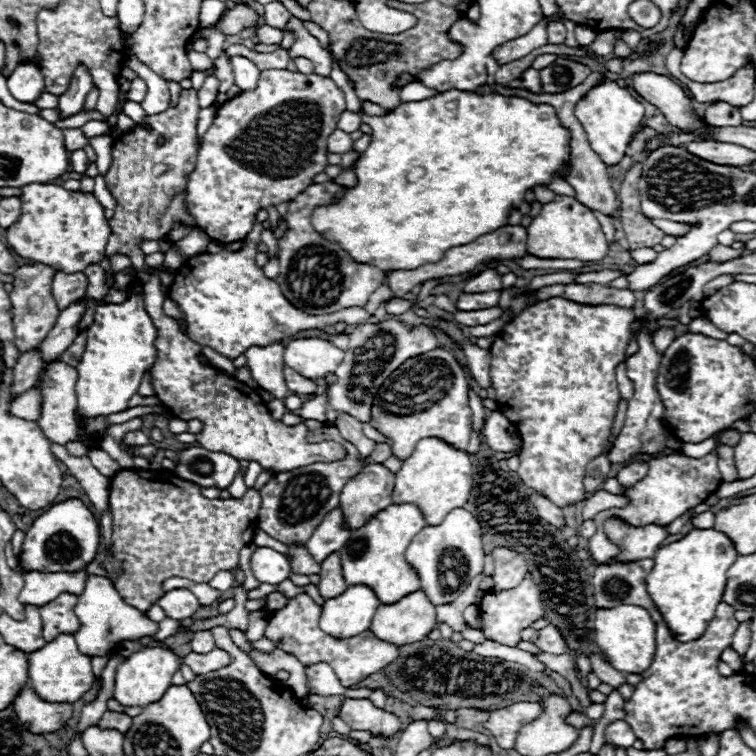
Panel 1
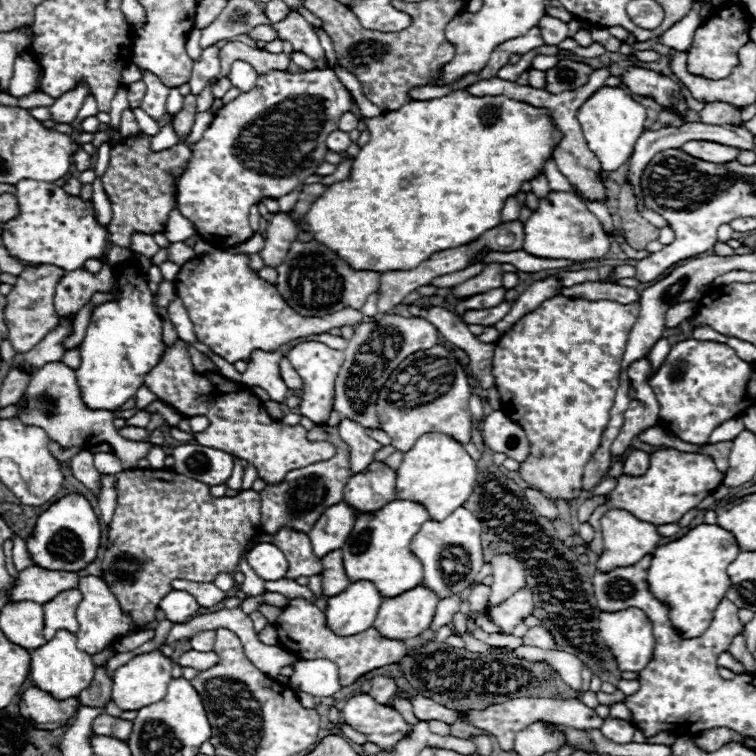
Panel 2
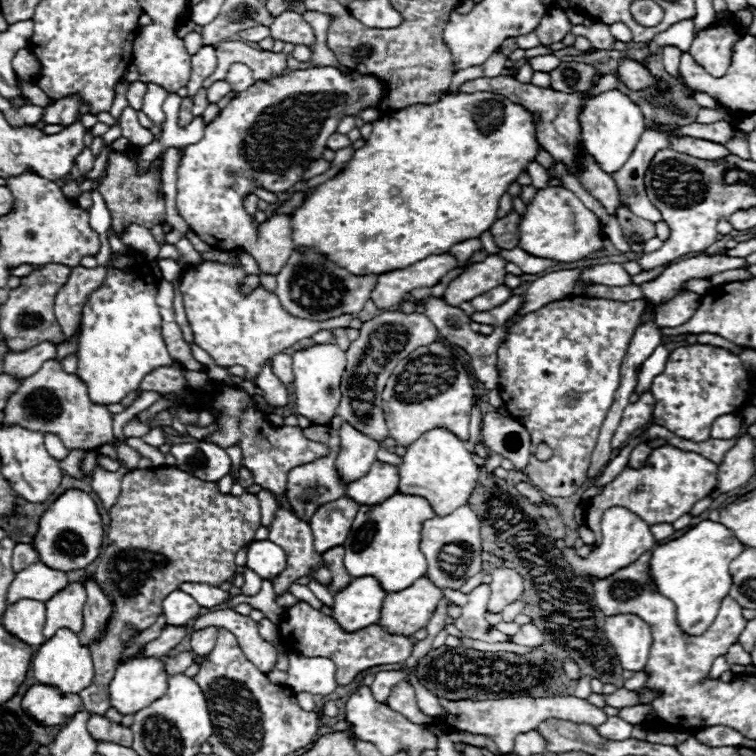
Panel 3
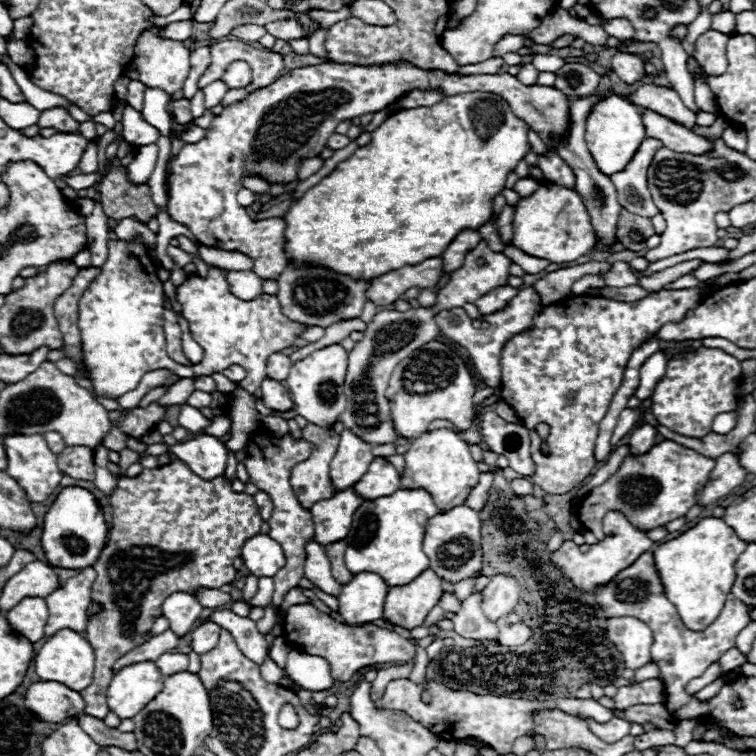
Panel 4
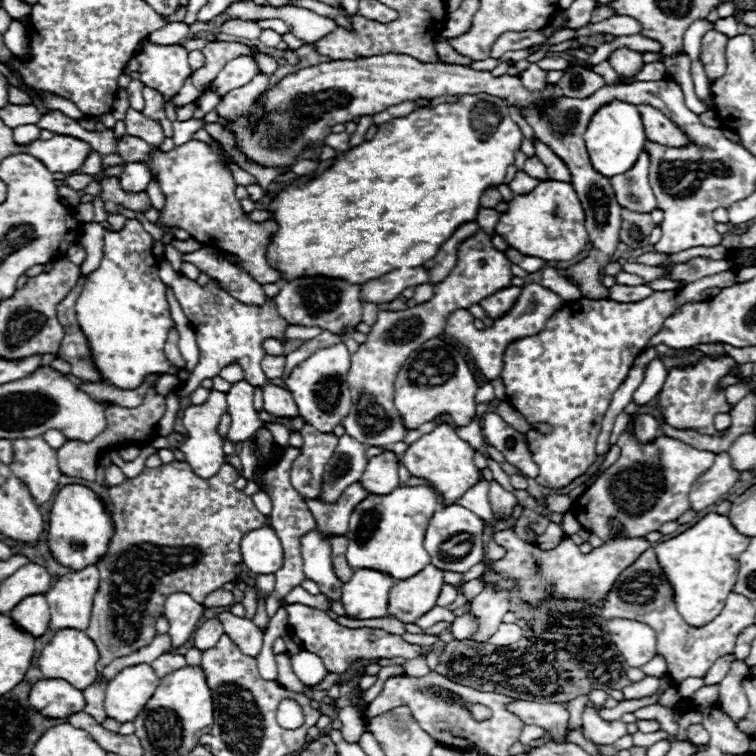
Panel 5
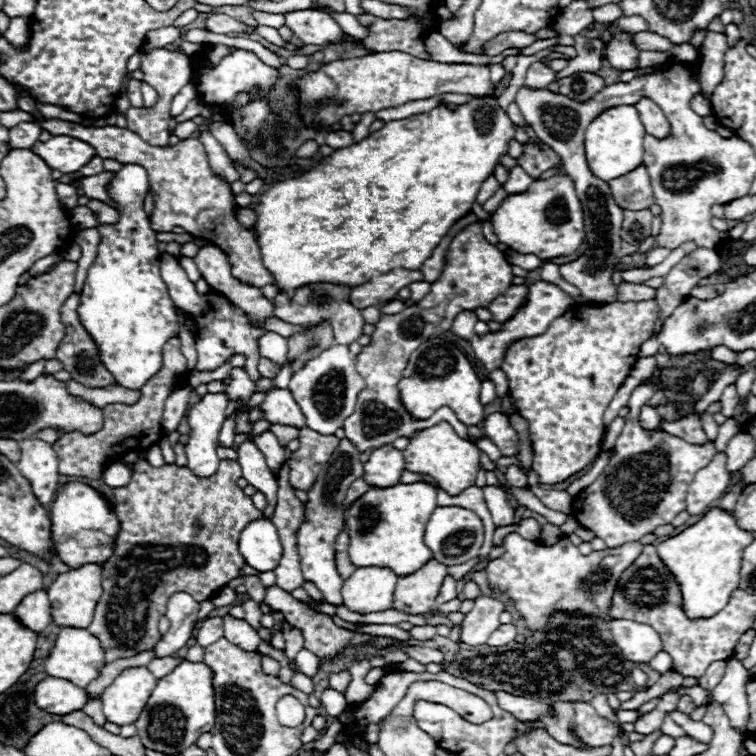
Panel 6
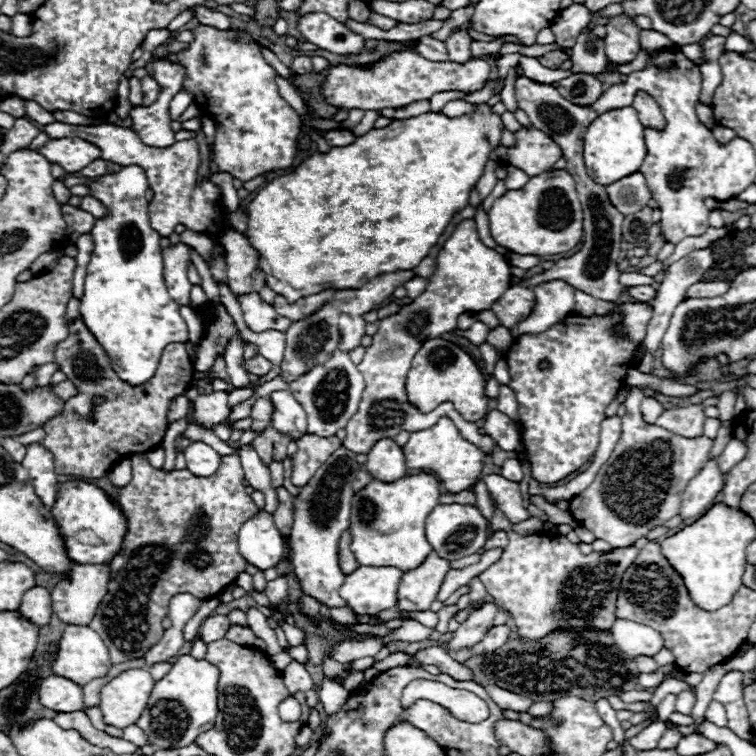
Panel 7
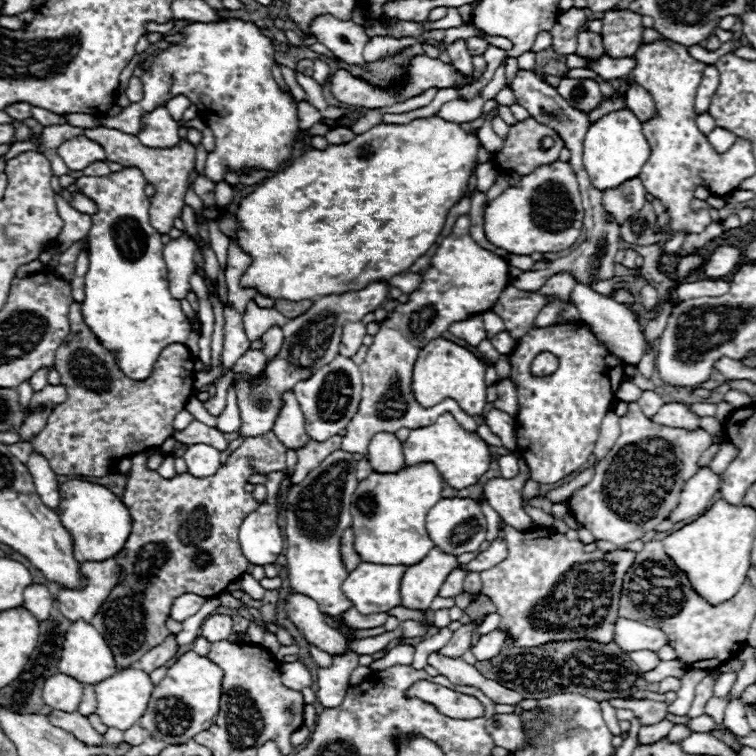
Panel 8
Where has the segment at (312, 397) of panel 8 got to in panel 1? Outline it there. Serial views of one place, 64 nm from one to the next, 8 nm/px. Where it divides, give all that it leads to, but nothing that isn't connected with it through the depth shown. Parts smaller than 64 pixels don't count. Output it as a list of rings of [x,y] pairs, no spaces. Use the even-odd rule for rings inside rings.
[[[322,338],[292,340],[284,352],[284,362],[304,378],[316,382],[322,392],[326,388],[324,376],[328,372],[336,372],[342,360],[344,352]]]

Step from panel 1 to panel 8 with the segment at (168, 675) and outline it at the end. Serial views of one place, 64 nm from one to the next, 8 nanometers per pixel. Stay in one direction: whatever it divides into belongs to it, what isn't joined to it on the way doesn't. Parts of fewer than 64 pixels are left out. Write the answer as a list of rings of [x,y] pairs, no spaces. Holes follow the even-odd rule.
[[[126,668],[122,672],[116,672],[114,676],[98,682],[94,686],[94,694],[96,694],[96,714],[100,716],[100,720],[108,726],[108,728],[118,728],[118,730],[128,730],[130,726],[134,726],[142,714],[146,712],[150,694],[154,690],[154,684],[150,680],[150,676],[142,670],[136,668]]]

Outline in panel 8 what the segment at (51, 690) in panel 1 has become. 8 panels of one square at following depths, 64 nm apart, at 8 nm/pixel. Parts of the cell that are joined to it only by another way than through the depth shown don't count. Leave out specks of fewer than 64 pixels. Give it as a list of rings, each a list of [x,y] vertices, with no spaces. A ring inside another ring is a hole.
[[[78,620],[66,632],[58,670],[82,684],[96,684],[116,674],[118,664],[114,662],[114,654],[110,652],[110,646],[106,646],[102,634],[92,624]]]

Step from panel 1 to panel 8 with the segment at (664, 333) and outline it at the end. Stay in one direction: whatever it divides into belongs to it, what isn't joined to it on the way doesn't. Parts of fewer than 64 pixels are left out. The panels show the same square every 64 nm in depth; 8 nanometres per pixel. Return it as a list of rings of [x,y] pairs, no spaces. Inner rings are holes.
[[[628,402],[626,416],[620,418],[620,436],[618,442],[612,446],[606,458],[594,464],[594,478],[582,488],[576,490],[568,500],[568,508],[572,516],[588,528],[596,540],[606,540],[616,546],[624,546],[632,540],[640,540],[648,530],[654,530],[656,524],[668,518],[668,514],[676,508],[680,490],[688,478],[698,472],[698,458],[700,454],[712,444],[710,434],[704,428],[698,430],[684,430],[684,428],[670,428],[660,426],[646,418],[638,406],[638,402]]]

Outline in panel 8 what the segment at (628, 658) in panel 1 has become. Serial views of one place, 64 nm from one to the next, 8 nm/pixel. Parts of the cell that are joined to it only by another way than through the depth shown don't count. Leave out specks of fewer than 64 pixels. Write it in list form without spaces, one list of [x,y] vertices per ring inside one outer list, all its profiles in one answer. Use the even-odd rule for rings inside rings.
[[[618,618],[614,628],[614,642],[626,652],[636,652],[636,650],[658,652],[662,646],[666,646],[666,634],[642,622]]]

